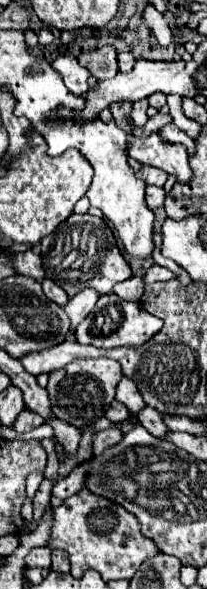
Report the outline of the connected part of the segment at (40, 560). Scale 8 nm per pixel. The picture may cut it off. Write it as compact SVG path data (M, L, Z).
M37 547L25 557L27 567L37 567L37 569L49 569L51 567L51 549L49 547Z

